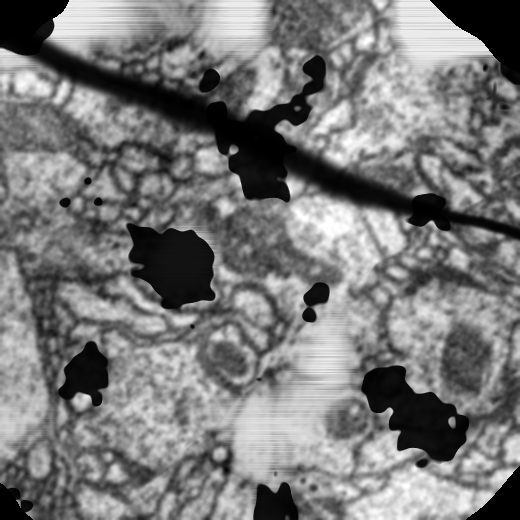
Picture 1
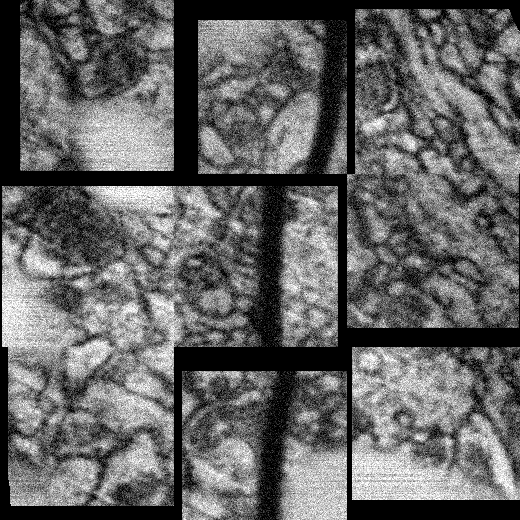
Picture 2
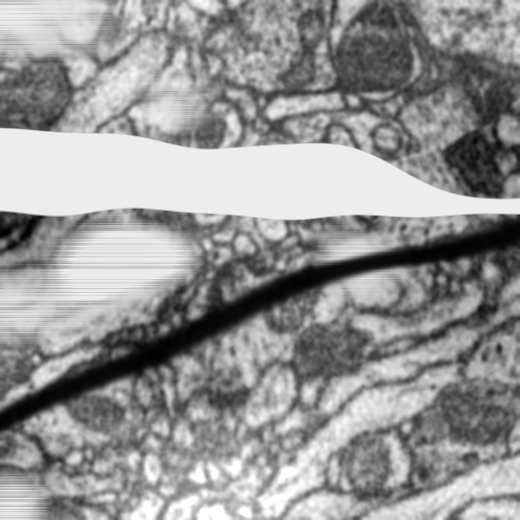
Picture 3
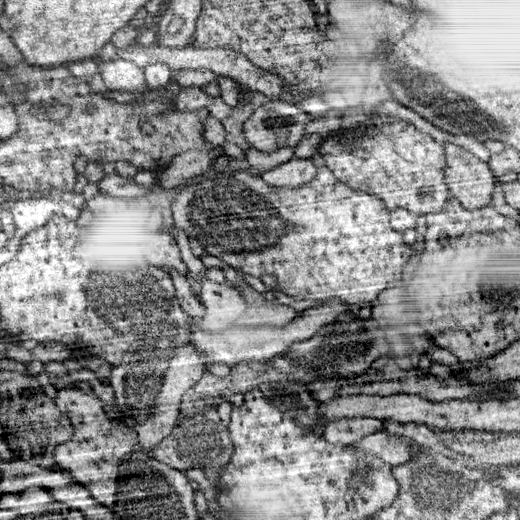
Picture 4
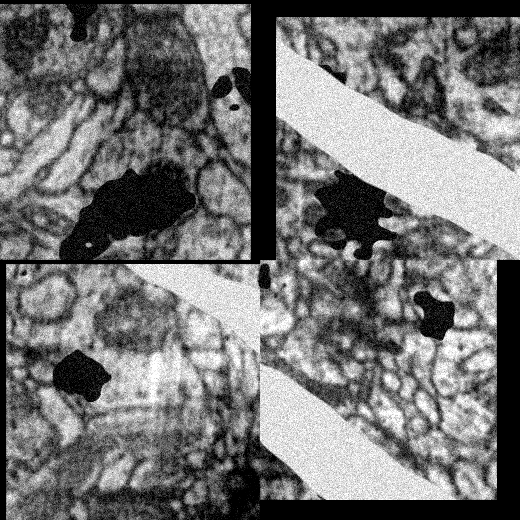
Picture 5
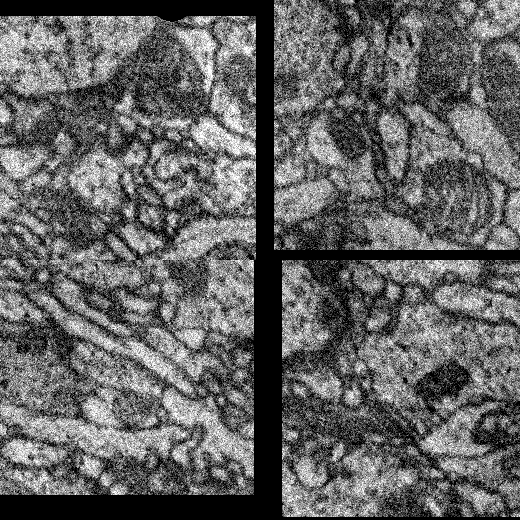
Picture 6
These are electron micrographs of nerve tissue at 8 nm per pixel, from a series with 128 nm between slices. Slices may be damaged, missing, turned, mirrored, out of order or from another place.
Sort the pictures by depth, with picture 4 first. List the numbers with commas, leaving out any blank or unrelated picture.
4, 1, 5, 6, 3, 2

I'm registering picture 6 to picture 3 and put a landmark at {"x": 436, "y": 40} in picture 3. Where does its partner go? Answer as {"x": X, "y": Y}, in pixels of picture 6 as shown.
{"x": 103, "y": 77}

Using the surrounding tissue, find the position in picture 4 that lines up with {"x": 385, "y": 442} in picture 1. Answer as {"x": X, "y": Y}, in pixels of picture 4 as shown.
{"x": 474, "y": 191}

